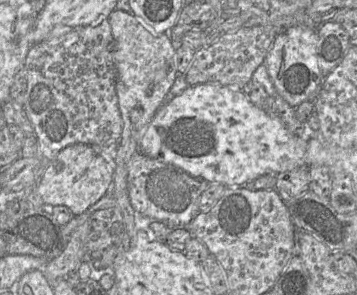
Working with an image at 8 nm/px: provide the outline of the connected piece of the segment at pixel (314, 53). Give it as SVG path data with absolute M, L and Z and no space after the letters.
M293 26L280 32L275 37L264 64L277 91L289 105L296 108L306 100L314 101L325 78L318 65L317 29Z

